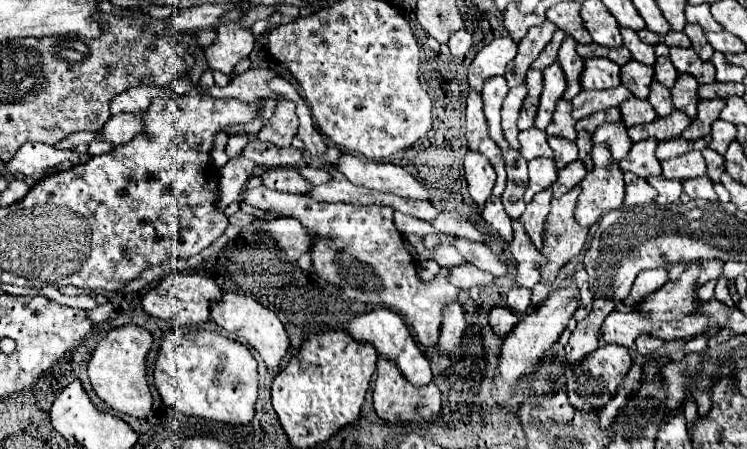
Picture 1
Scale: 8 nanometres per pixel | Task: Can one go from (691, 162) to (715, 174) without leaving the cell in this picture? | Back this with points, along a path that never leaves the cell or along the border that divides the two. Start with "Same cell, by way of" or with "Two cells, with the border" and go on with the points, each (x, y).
Two cells, with the border (701, 151), (707, 164), (707, 174)

